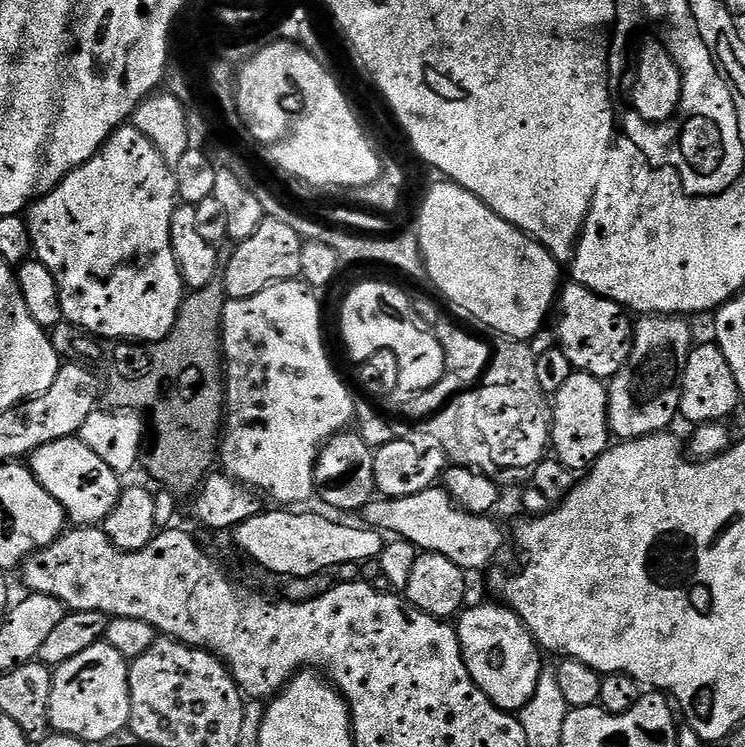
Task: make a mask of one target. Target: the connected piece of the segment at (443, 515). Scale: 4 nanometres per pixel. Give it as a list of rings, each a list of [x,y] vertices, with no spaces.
[[[440,486],[422,490],[422,494],[410,494],[410,498],[373,499],[372,503],[363,508],[362,516],[368,519],[365,520],[367,527],[377,529],[384,534],[393,532],[391,534],[393,537],[410,541],[420,552],[437,552],[450,558],[450,562],[454,562],[465,570],[486,567],[504,548],[504,532],[491,520],[493,518],[491,515],[464,511]]]

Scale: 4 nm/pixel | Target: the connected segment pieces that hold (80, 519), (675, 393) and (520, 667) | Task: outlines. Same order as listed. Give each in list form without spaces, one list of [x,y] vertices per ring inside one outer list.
[[[75,435],[50,442],[32,453],[30,467],[34,478],[64,507],[67,519],[76,526],[100,526],[114,510],[122,491],[121,477],[86,442]]]
[[[644,316],[635,321],[631,358],[608,384],[608,427],[617,441],[652,436],[671,429],[678,420],[682,374],[694,347],[688,324],[678,316]]]
[[[497,604],[465,607],[458,616],[460,624],[455,625],[456,636],[460,640],[460,653],[466,662],[466,670],[470,670],[470,678],[474,678],[478,690],[482,690],[482,694],[486,694],[486,698],[502,711],[518,714],[538,690],[542,652],[515,612]]]

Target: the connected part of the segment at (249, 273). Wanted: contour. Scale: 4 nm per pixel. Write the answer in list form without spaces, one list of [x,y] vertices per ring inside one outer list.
[[[265,218],[258,230],[250,234],[250,238],[237,243],[234,258],[222,273],[225,297],[228,300],[254,298],[254,294],[266,290],[271,284],[297,279],[302,270],[304,245],[305,241],[301,240],[298,234],[294,234],[294,229],[286,226],[286,222]]]

